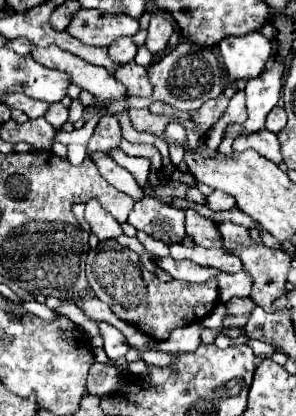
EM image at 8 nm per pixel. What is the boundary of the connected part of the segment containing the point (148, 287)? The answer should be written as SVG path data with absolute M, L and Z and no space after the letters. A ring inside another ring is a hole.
M92 248L86 260L86 276L98 300L106 302L120 320L136 326L140 332L156 340L168 340L174 328L202 322L218 304L216 278L206 280L204 284L190 284L180 280L162 282L140 262L118 254L118 248Z

